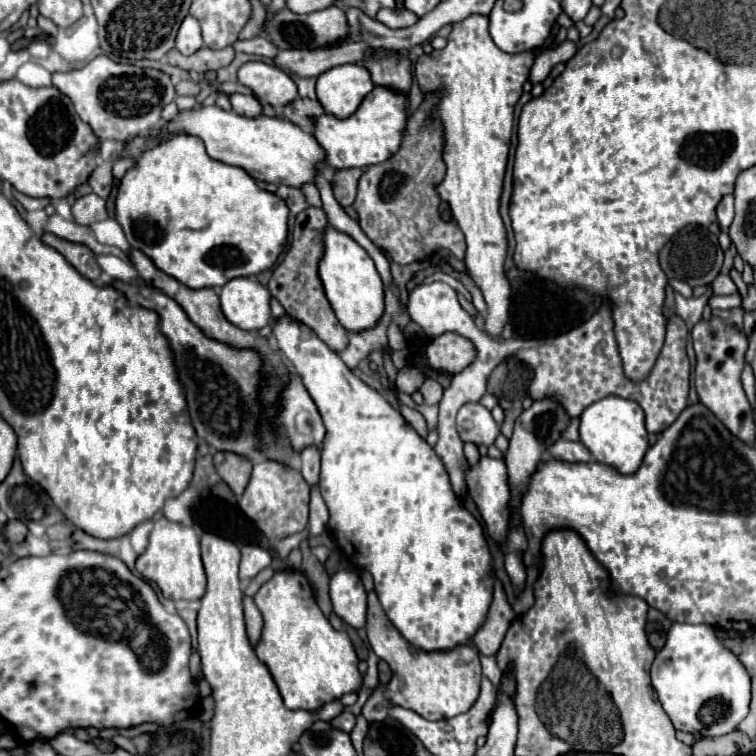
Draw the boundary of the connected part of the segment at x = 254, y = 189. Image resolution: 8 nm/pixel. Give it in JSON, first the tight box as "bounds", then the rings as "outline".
{"bounds":[115,135,289,289],"outline":[[[175,135],[163,143],[159,143],[157,147],[145,151],[141,155],[141,161],[137,159],[135,167],[131,167],[125,177],[121,179],[121,185],[119,185],[119,191],[117,191],[117,203],[115,203],[115,209],[117,209],[117,221],[119,225],[123,227],[125,231],[125,237],[129,241],[129,245],[133,249],[139,249],[143,251],[147,257],[153,259],[153,263],[165,271],[167,275],[175,277],[177,281],[181,281],[183,285],[191,287],[191,289],[203,289],[203,287],[221,287],[225,285],[227,281],[235,279],[235,277],[251,277],[251,275],[257,275],[269,267],[273,267],[279,259],[279,255],[283,253],[283,247],[285,247],[285,241],[287,241],[287,219],[289,219],[289,209],[287,209],[287,203],[277,197],[275,193],[269,193],[265,189],[259,189],[255,179],[249,177],[249,173],[241,167],[233,167],[233,165],[225,165],[221,161],[213,161],[207,151],[205,151],[205,145],[199,137],[193,137],[193,135]]]}

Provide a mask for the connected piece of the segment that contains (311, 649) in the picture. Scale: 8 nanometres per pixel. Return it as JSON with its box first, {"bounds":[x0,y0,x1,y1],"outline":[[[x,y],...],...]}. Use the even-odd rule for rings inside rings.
{"bounds":[255,571,363,711],"outline":[[[277,571],[257,591],[255,603],[265,621],[255,653],[267,665],[287,709],[315,711],[333,699],[341,699],[345,693],[359,691],[363,679],[357,669],[359,659],[353,643],[345,629],[335,631],[331,627],[301,571]]]}

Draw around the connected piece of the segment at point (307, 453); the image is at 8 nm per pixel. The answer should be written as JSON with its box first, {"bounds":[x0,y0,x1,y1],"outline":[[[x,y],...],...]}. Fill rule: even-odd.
{"bounds":[301,445,319,485],"outline":[[[309,445],[301,451],[301,475],[309,485],[315,485],[319,481],[319,449],[315,445]]]}

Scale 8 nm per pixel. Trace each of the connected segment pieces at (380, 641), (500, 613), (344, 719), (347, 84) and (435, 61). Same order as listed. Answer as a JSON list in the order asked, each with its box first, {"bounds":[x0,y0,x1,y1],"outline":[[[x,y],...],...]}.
[{"bounds":[362,591,481,724],"outline":[[[375,591],[369,593],[365,629],[377,657],[387,661],[393,671],[391,681],[386,685],[380,684],[362,708],[362,715],[365,715],[369,724],[384,721],[388,717],[388,709],[391,705],[411,709],[429,721],[451,719],[455,715],[467,713],[473,707],[481,689],[481,663],[479,663],[479,653],[473,647],[459,645],[451,651],[437,651],[427,655],[411,653],[411,645],[401,637],[401,633],[385,617],[381,605],[377,603]]]},{"bounds":[473,577,515,655],"outline":[[[494,577],[493,603],[489,607],[483,627],[473,637],[473,643],[477,645],[479,653],[495,655],[499,651],[499,645],[513,619],[515,619],[515,613],[507,601],[505,589],[501,582]]]},{"bounds":[331,709,355,733],"outline":[[[345,709],[339,717],[335,717],[335,719],[331,721],[331,725],[337,727],[337,729],[341,729],[341,731],[347,731],[347,733],[349,733],[349,731],[355,727],[355,715]]]},{"bounds":[317,63,373,119],"outline":[[[347,63],[317,77],[317,99],[329,115],[347,119],[373,87],[371,75],[363,65]]]},{"bounds":[415,15,535,339],"outline":[[[469,15],[455,23],[447,37],[447,47],[419,57],[415,75],[425,93],[433,89],[443,93],[437,115],[445,127],[443,159],[447,163],[447,175],[443,183],[437,185],[437,191],[441,199],[449,203],[457,225],[465,233],[467,251],[463,263],[487,303],[485,333],[493,339],[501,339],[509,317],[511,283],[503,267],[509,243],[499,215],[499,199],[513,131],[513,111],[535,61],[535,51],[515,55],[501,51],[493,43],[487,25],[489,19],[485,15]]]}]

